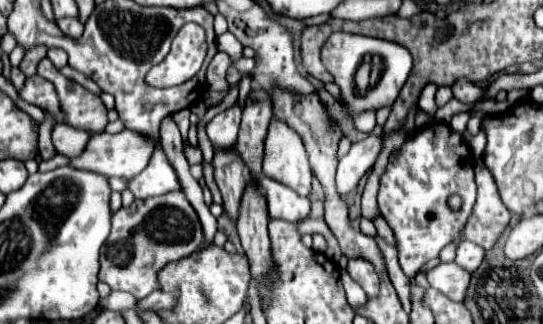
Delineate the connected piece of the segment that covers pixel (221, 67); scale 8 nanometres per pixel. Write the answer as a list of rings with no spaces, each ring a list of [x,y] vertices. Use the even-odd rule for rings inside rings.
[[[219,51],[207,67],[207,83],[211,91],[225,91],[229,87],[229,83],[225,81],[225,73],[229,67],[231,67],[231,57]]]

